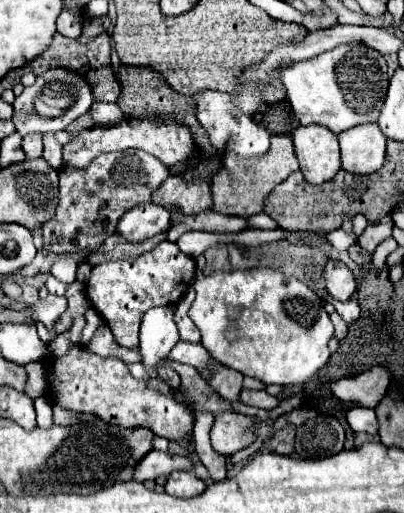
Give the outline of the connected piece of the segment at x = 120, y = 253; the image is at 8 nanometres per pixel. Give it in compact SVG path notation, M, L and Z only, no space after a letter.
M165 232L153 236L153 238L145 240L145 242L139 242L139 244L125 242L121 236L113 234L113 236L109 236L105 240L105 244L97 252L89 254L85 258L85 262L89 262L91 266L99 266L101 262L111 262L111 260L117 260L117 258L137 258L137 256L153 250L153 246L157 246L163 240L165 240Z

